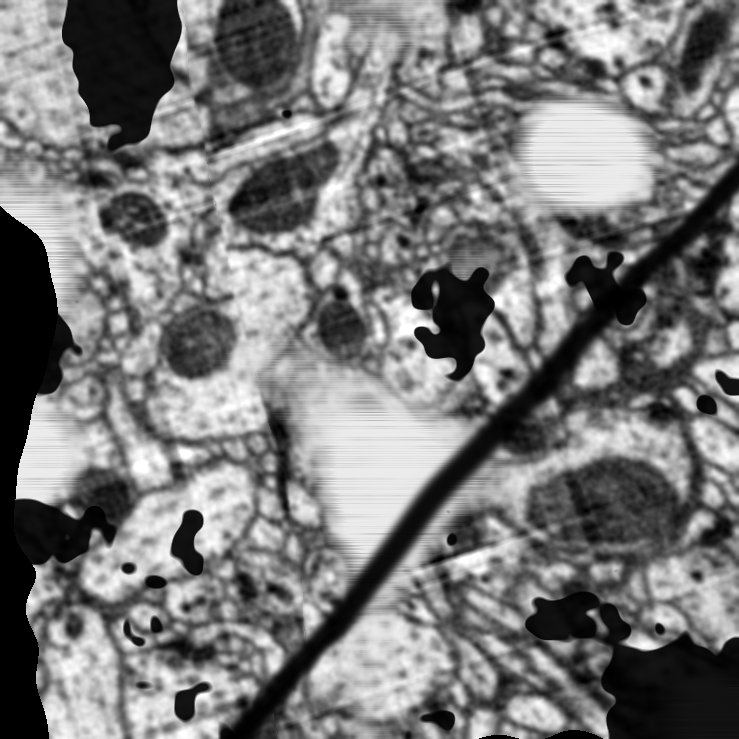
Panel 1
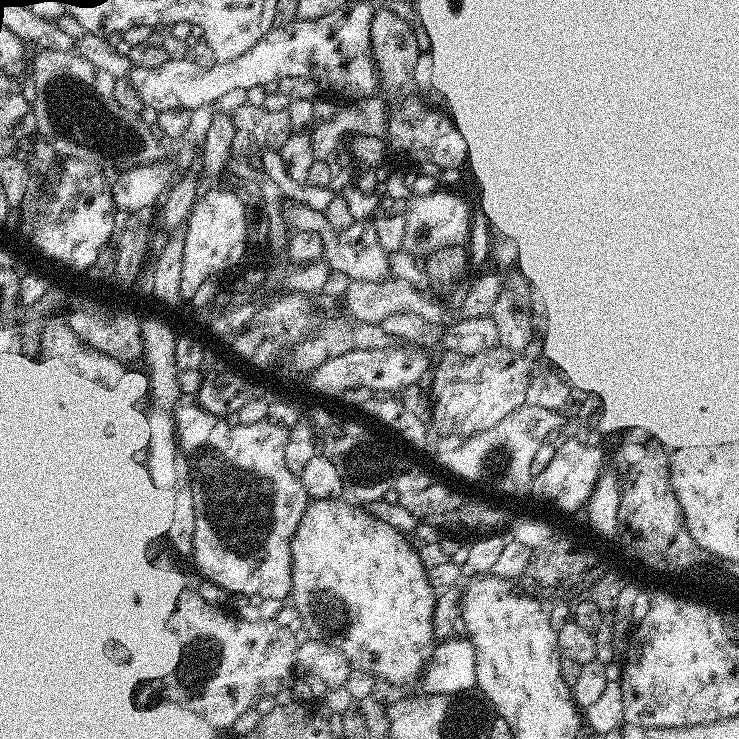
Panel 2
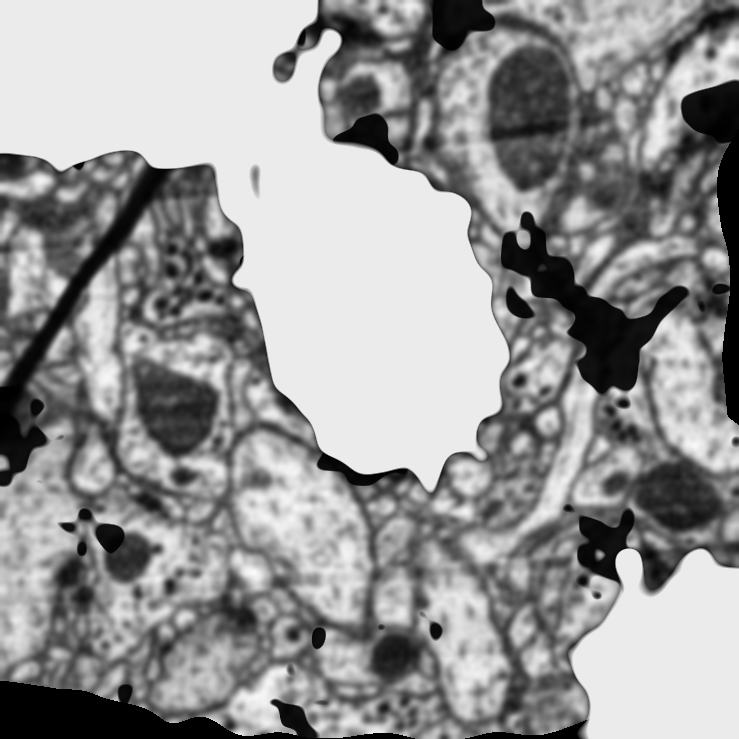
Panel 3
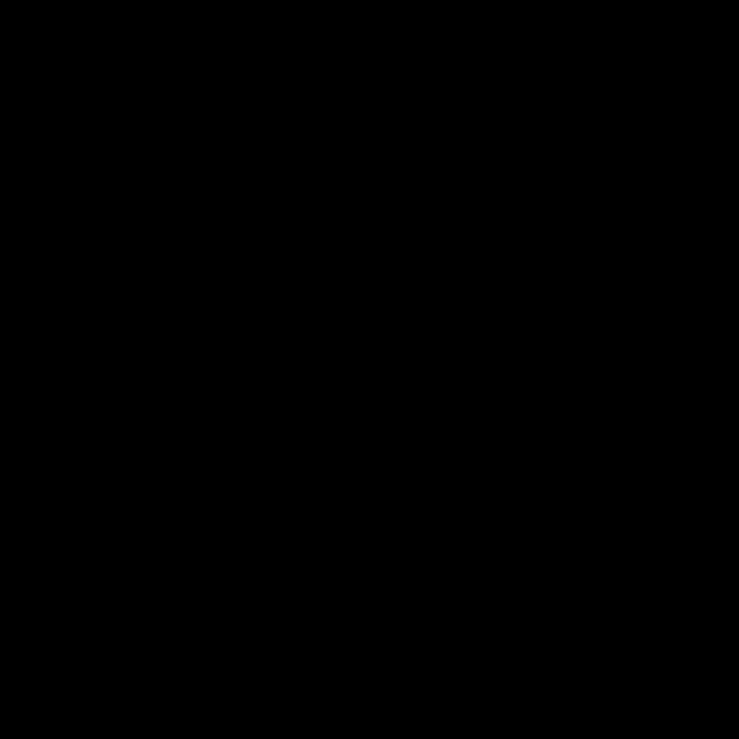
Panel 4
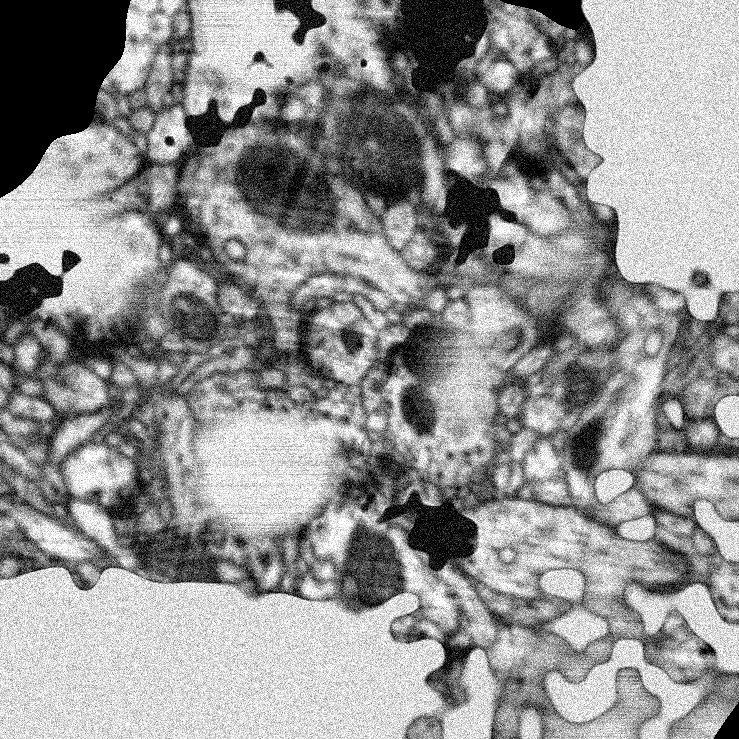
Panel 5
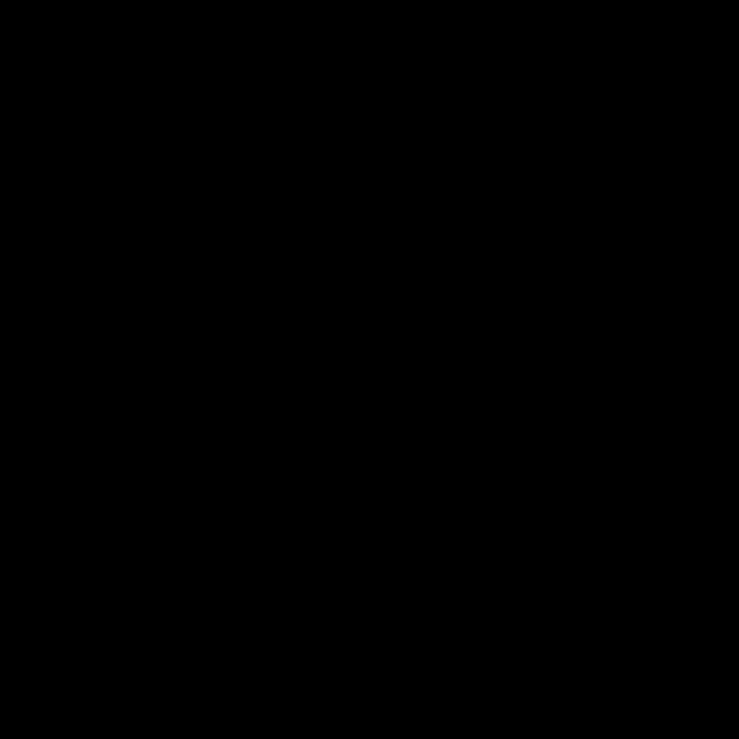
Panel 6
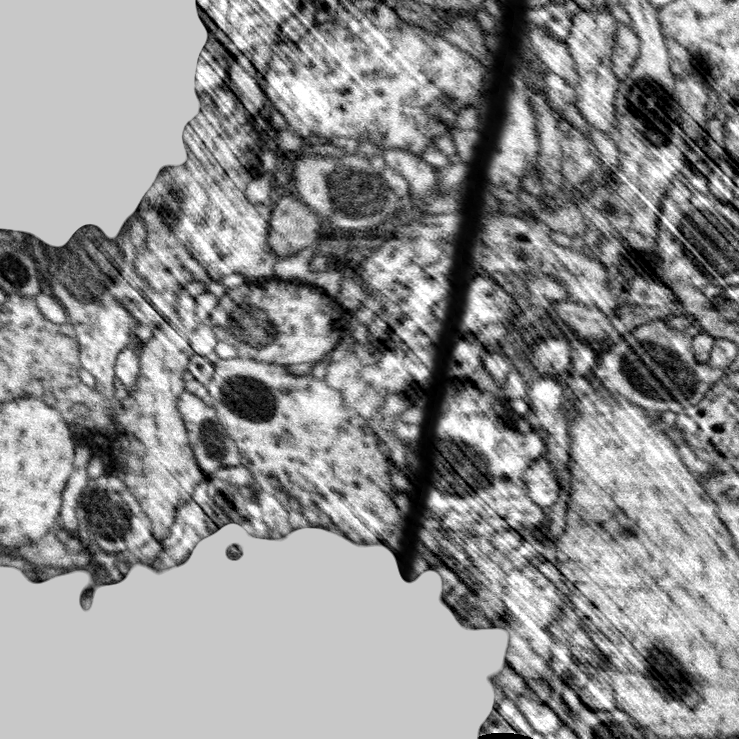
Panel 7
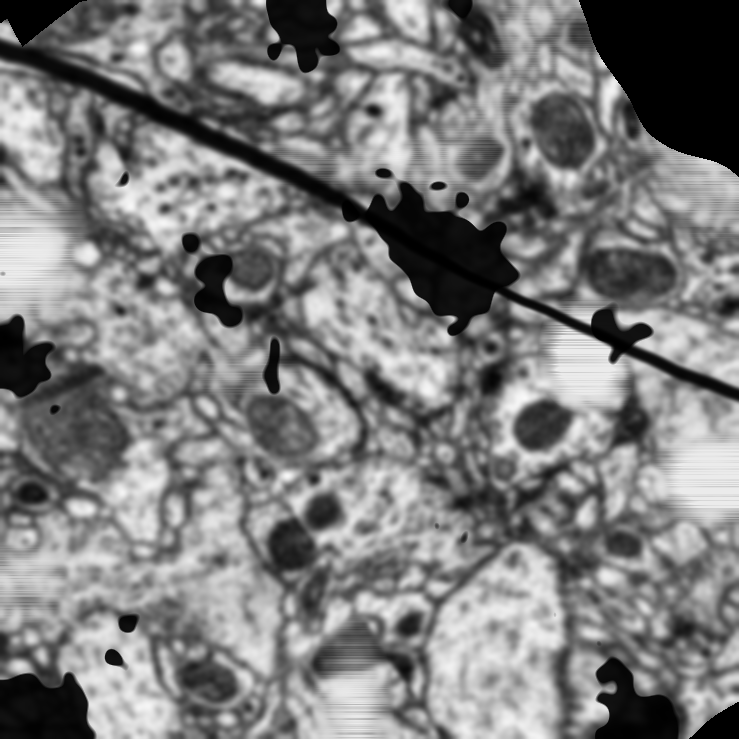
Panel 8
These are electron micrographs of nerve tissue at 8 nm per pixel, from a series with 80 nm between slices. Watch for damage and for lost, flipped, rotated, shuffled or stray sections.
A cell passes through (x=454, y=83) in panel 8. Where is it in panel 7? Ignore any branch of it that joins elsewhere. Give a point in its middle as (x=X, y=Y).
(x=552, y=54)

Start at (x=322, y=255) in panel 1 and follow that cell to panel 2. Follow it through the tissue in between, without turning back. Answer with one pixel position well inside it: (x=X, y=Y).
(x=321, y=480)

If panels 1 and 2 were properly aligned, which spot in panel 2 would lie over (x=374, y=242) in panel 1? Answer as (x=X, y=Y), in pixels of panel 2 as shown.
(x=290, y=418)

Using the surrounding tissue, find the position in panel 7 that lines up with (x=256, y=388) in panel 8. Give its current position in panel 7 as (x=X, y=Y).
(x=258, y=286)

